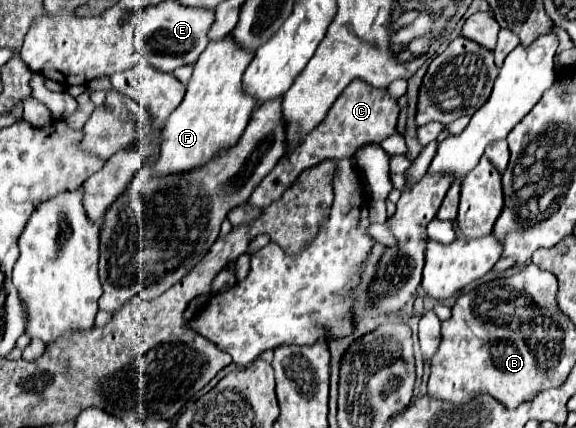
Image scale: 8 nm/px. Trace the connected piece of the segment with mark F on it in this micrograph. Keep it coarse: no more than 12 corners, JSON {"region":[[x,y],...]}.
{"region":[[210,41],[162,131],[152,175],[232,147],[256,101],[254,49]]}

